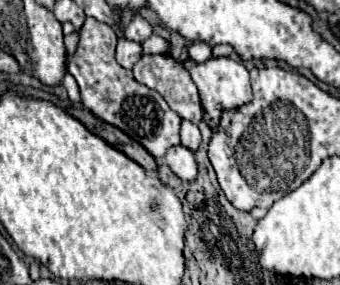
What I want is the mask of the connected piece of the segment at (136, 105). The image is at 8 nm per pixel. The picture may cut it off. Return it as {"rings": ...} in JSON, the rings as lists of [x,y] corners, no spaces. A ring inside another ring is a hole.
{"rings":[[[86,17],[78,33],[80,33],[80,41],[74,55],[68,61],[68,73],[80,85],[84,107],[90,109],[100,121],[118,127],[128,137],[138,141],[154,159],[164,157],[170,147],[180,145],[182,119],[168,107],[168,103],[158,91],[138,83],[132,77],[132,71],[118,65],[114,57],[114,49],[118,41],[114,29],[98,19]]]}

